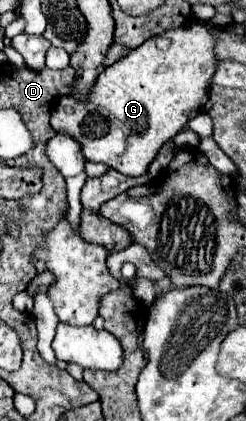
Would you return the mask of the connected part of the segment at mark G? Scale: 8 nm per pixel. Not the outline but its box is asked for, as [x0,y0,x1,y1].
[51,21,215,177]

